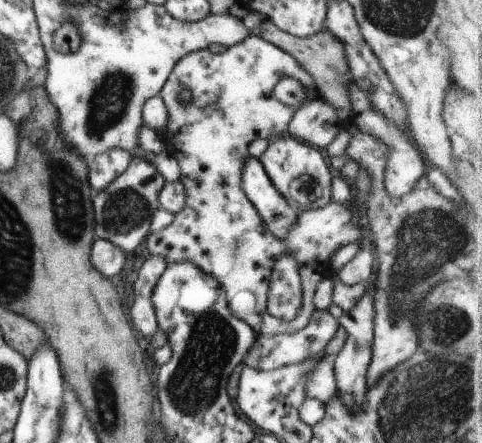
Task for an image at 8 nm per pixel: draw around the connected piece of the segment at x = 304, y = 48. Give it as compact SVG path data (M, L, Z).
M265 22L256 31L256 35L286 51L301 64L301 67L313 78L314 86L319 89L320 97L335 108L335 113L337 113L340 122L345 121L351 115L353 109L351 97L349 97L349 91L347 91L347 83L349 83L347 77L350 73L347 54L343 43L333 37L331 32L325 30L315 33L311 37L299 37L279 29L271 22Z

